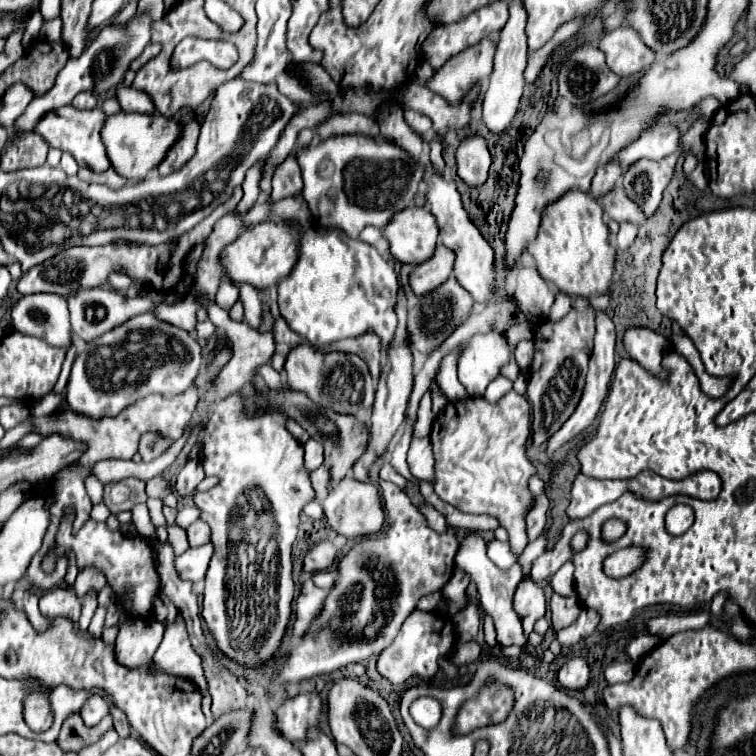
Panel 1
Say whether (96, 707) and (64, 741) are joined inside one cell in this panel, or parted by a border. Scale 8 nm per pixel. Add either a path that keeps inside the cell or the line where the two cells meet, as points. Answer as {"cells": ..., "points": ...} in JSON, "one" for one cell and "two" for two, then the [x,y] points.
{"cells":"two","points":[[80,714],[81,719],[85,722],[85,725],[88,728],[96,727],[108,714],[110,714]]}

